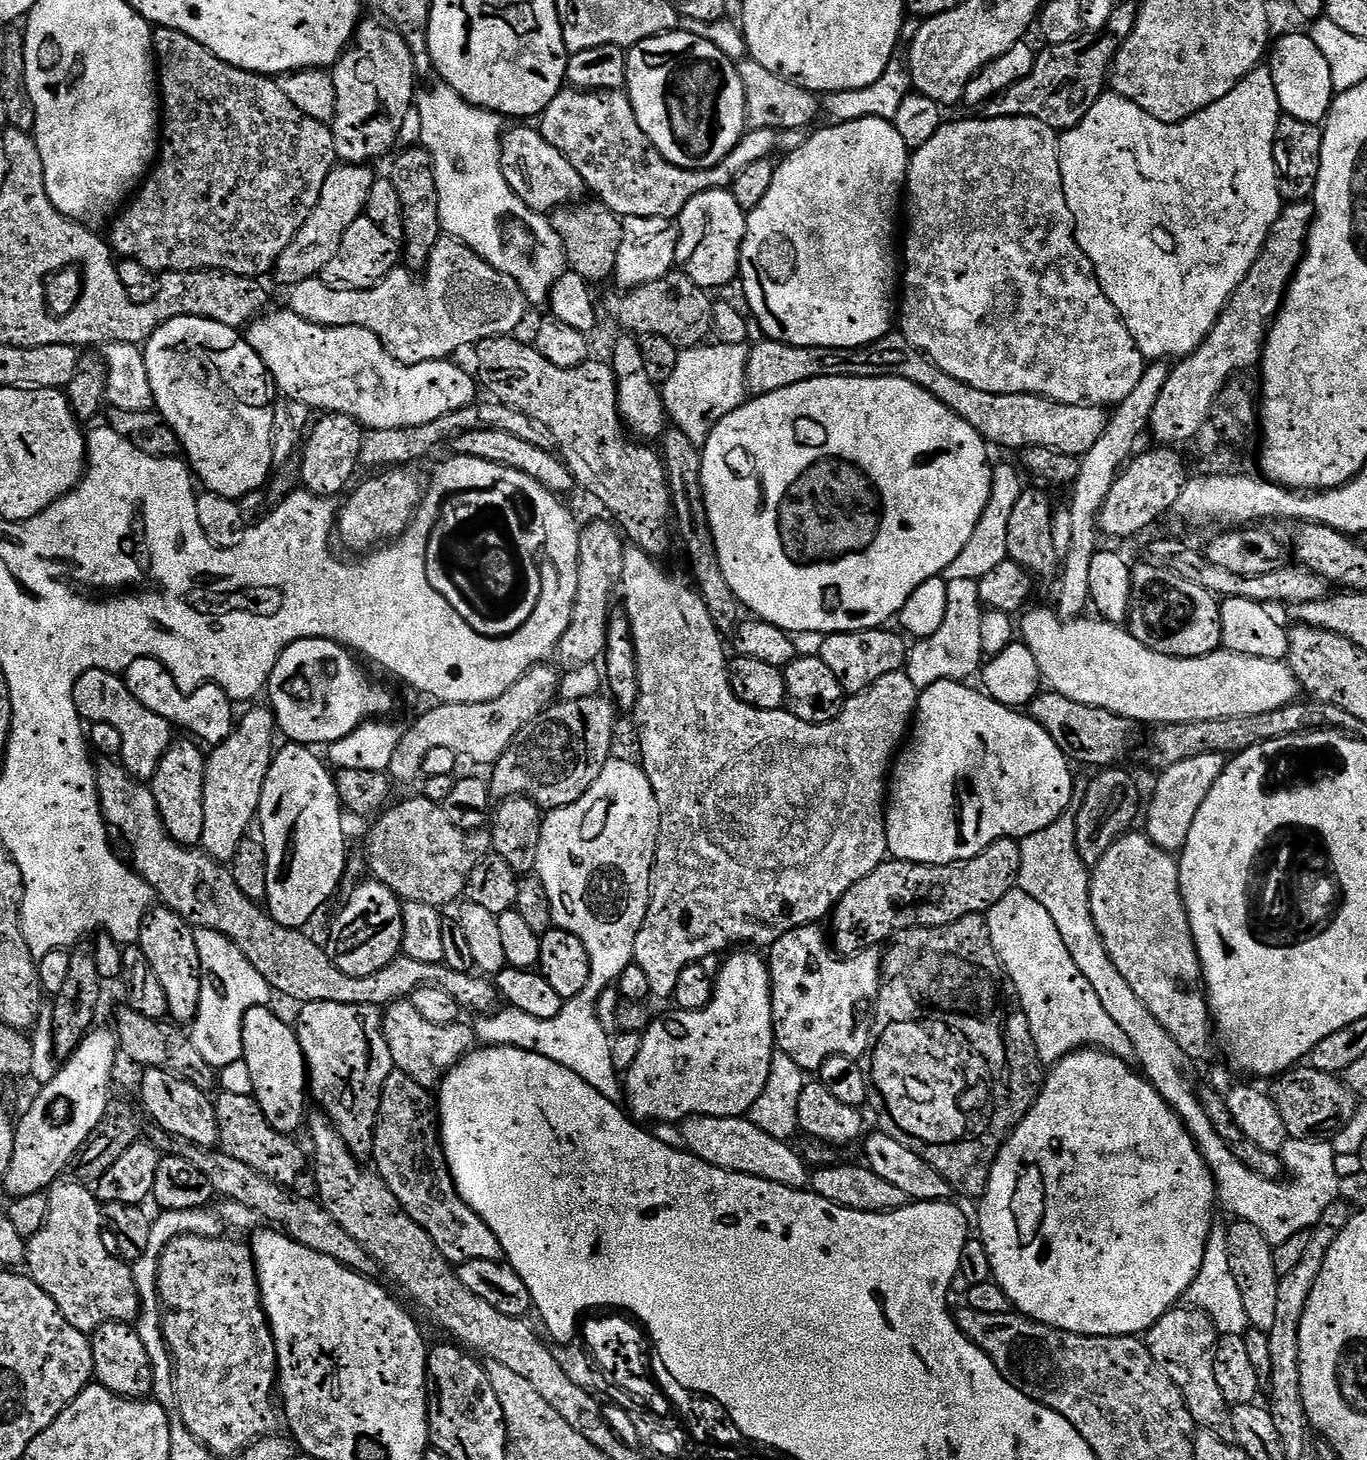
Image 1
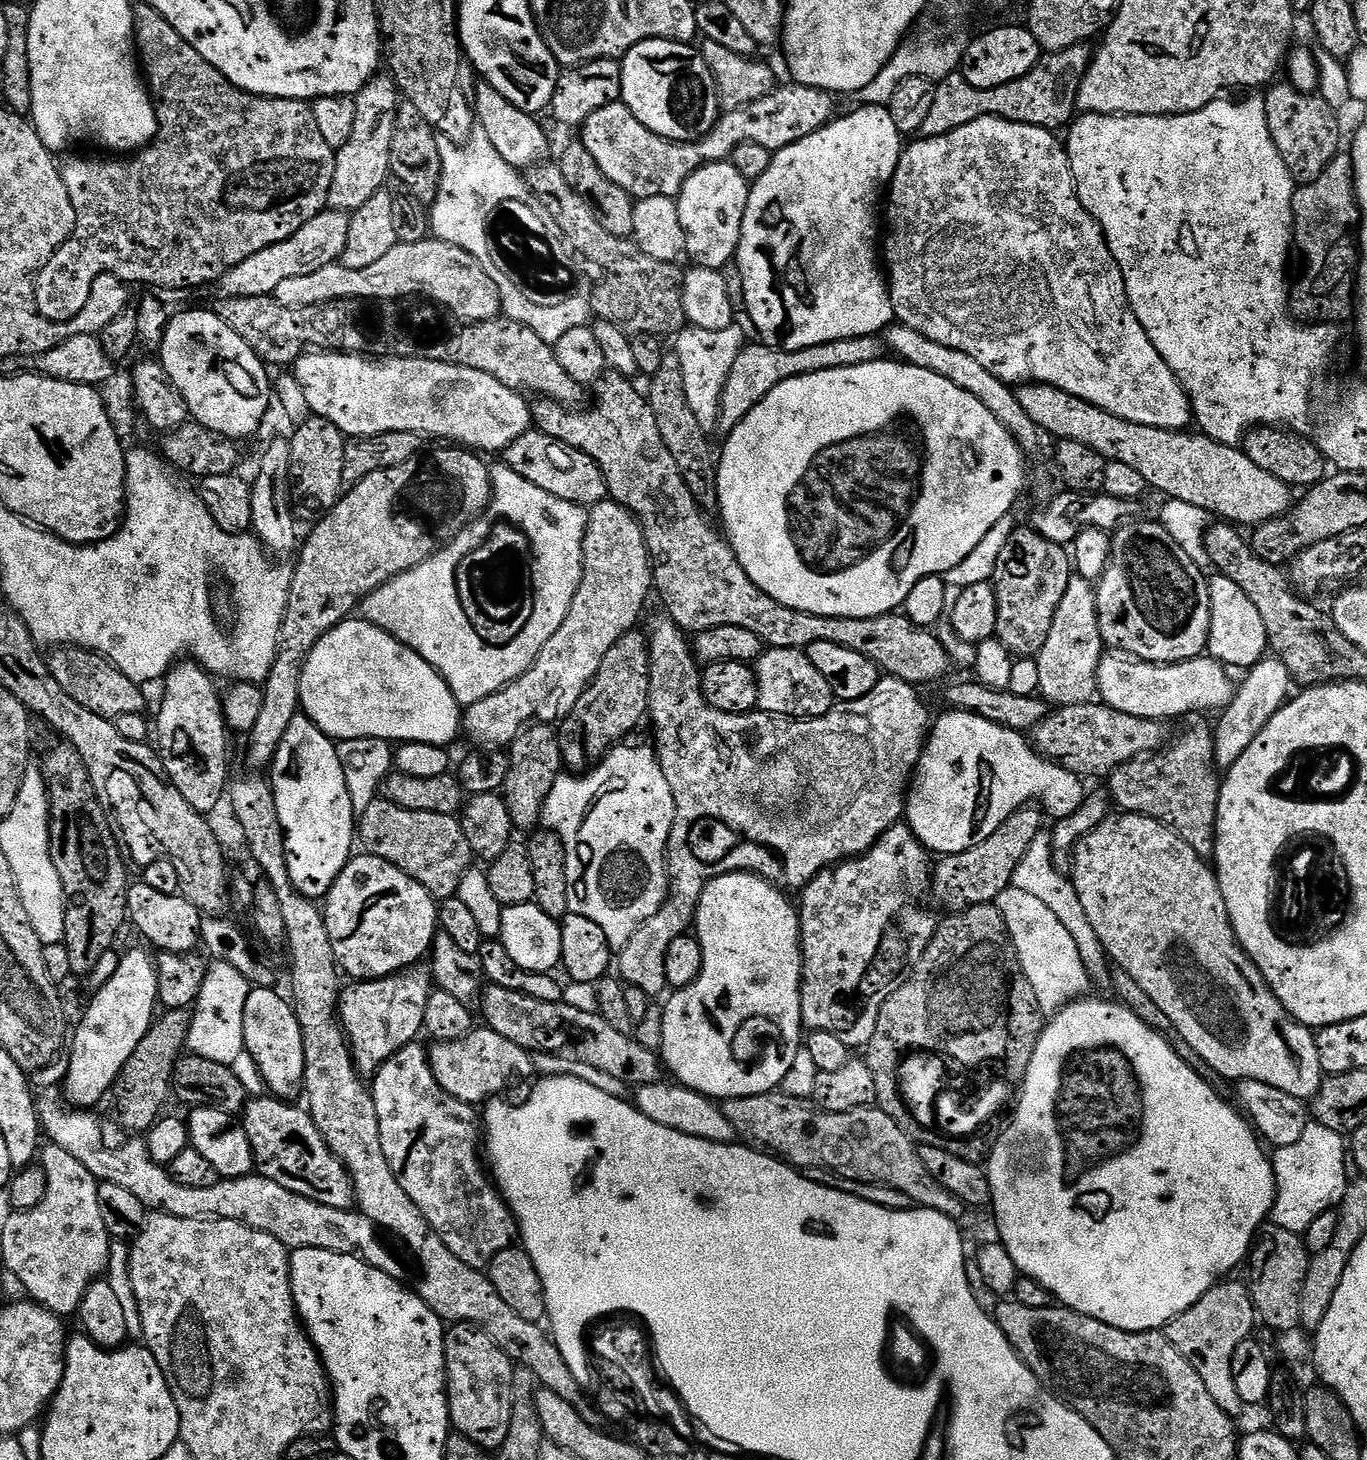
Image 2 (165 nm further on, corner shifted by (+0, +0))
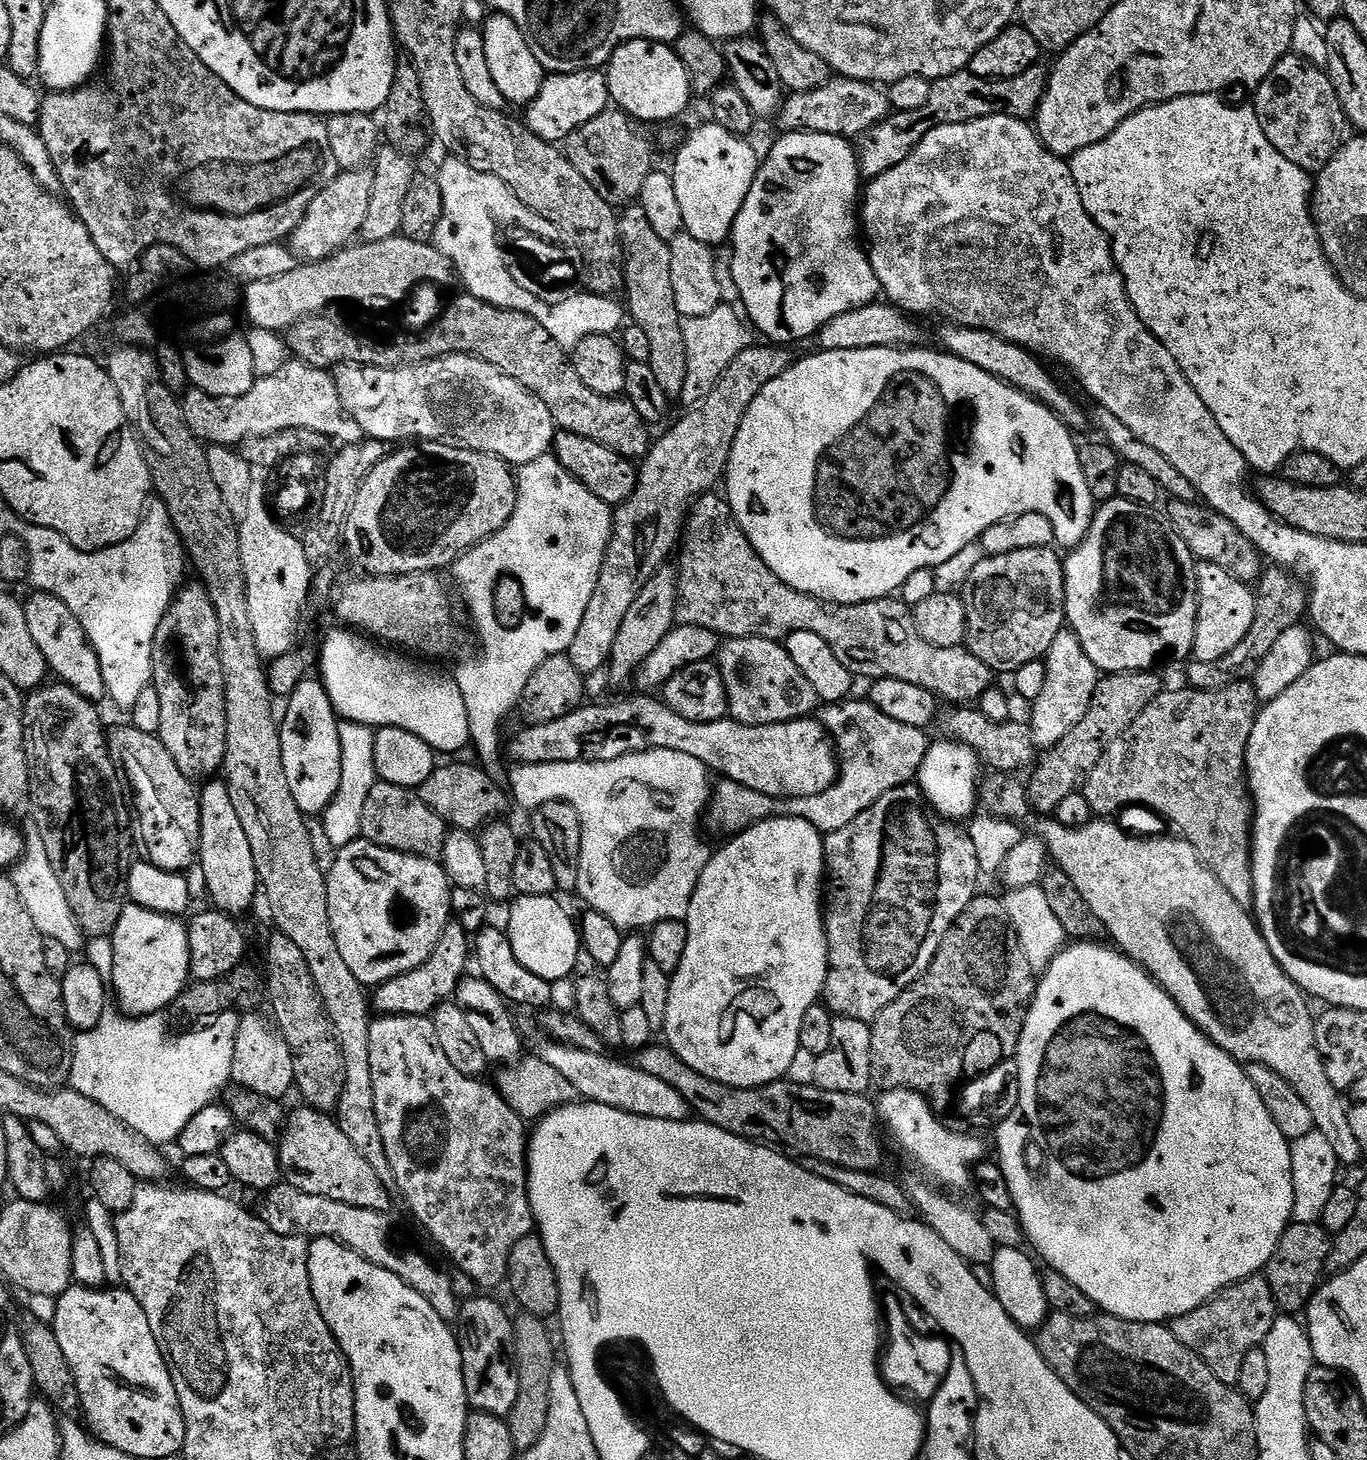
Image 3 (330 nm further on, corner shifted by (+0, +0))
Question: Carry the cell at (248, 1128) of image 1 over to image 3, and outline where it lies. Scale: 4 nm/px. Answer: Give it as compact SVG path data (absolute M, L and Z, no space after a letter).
M300 1106L297 1112L289 1111L284 1121L284 1130L278 1137L280 1153L280 1175L283 1183L302 1190L302 1194L318 1194L322 1198L330 1198L334 1202L346 1202L346 1206L358 1206L375 1212L391 1213L392 1204L388 1201L385 1185L374 1174L370 1162L362 1158L358 1150L354 1150L354 1142L342 1134L339 1124L331 1115L317 1112L316 1109Z

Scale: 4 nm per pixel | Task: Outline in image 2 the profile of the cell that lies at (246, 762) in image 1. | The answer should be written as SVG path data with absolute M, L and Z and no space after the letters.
M463 446L440 447L444 448L425 451L402 462L402 466L379 468L374 474L362 478L362 482L351 485L334 507L319 517L321 520L313 526L308 541L305 544L303 541L292 568L292 585L286 614L282 618L282 630L278 634L274 666L262 685L262 710L259 711L258 722L246 736L248 756L258 767L267 769L271 765L286 730L290 730L290 722L301 711L302 670L316 643L331 628L349 619L355 613L352 611L355 608L357 611L370 593L378 590L387 580L393 580L398 574L426 562L489 507L492 499L492 473L489 465L484 465L480 461L483 459L475 451Z

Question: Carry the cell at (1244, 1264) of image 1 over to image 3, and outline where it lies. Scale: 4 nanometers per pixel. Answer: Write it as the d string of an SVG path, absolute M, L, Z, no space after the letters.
M1293 1222L1284 1231L1278 1242L1278 1250L1274 1250L1266 1269L1270 1290L1274 1294L1277 1309L1281 1313L1300 1314L1307 1309L1328 1267L1333 1239L1333 1233L1326 1231L1321 1223L1298 1224Z

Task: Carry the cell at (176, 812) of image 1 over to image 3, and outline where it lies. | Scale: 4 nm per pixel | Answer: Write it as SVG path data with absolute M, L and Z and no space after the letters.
M185 583L172 599L152 647L152 684L162 702L160 741L193 782L215 777L226 758L226 698L218 659L218 616L203 584Z

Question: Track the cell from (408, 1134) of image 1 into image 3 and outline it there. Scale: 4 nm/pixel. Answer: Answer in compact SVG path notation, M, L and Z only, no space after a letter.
M381 1015L372 1020L370 1026L370 1078L374 1082L374 1110L378 1118L378 1130L382 1130L382 1142L386 1150L386 1158L392 1167L396 1179L395 1187L400 1188L410 1211L416 1215L416 1220L440 1243L440 1248L457 1264L459 1271L469 1276L473 1285L480 1290L492 1290L499 1284L503 1285L508 1278L508 1259L510 1250L522 1242L522 1238L533 1235L534 1221L532 1207L528 1197L528 1141L529 1129L525 1120L508 1103L500 1097L499 1092L491 1083L483 1084L480 1078L461 1074L438 1046L438 1034L434 1030L434 1022L428 1016L394 1016Z

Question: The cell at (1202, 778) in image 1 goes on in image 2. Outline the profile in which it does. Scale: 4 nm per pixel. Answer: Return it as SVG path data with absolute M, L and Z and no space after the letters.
M1265 658L1253 668L1247 669L1244 685L1235 689L1232 701L1228 707L1219 713L1220 721L1214 724L1214 735L1216 738L1216 767L1220 770L1227 770L1242 758L1246 746L1258 738L1260 731L1274 718L1279 708L1283 708L1290 699L1290 693L1294 688L1294 681L1291 674L1281 660Z

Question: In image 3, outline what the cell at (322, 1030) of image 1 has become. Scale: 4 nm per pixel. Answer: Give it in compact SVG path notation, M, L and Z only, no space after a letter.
M449 922L446 930L442 930L442 938L438 946L422 962L420 968L410 970L406 974L398 974L398 978L390 978L384 984L375 985L371 993L370 1004L377 1013L394 1016L428 1016L437 1006L451 1001L457 986L464 979L470 968L470 933L462 925Z

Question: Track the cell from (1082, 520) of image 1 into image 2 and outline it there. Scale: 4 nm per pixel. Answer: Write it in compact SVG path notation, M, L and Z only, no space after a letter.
M1072 575L1070 586L1066 586L1066 594L1062 594L1062 602L1058 602L1058 614L1054 614L1054 626L1050 626L1050 634L1046 638L1046 646L1042 646L1040 655L1035 657L1038 666L1039 695L1049 705L1065 708L1075 704L1087 704L1097 695L1096 671L1100 665L1100 657L1104 655L1106 645L1098 630L1098 612L1096 610L1096 589L1093 581Z

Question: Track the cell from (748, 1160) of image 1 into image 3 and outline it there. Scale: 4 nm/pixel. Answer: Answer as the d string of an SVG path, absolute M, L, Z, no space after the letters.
M547 1043L538 1049L540 1059L550 1062L554 1070L561 1072L578 1089L578 1094L585 1101L614 1106L614 1110L638 1114L642 1118L662 1118L670 1122L689 1119L690 1109L686 1098L682 1098L674 1086L666 1086L666 1082L646 1074L635 1063L623 1064L612 1056L604 1056L603 1051L591 1052L570 1048L566 1044Z

